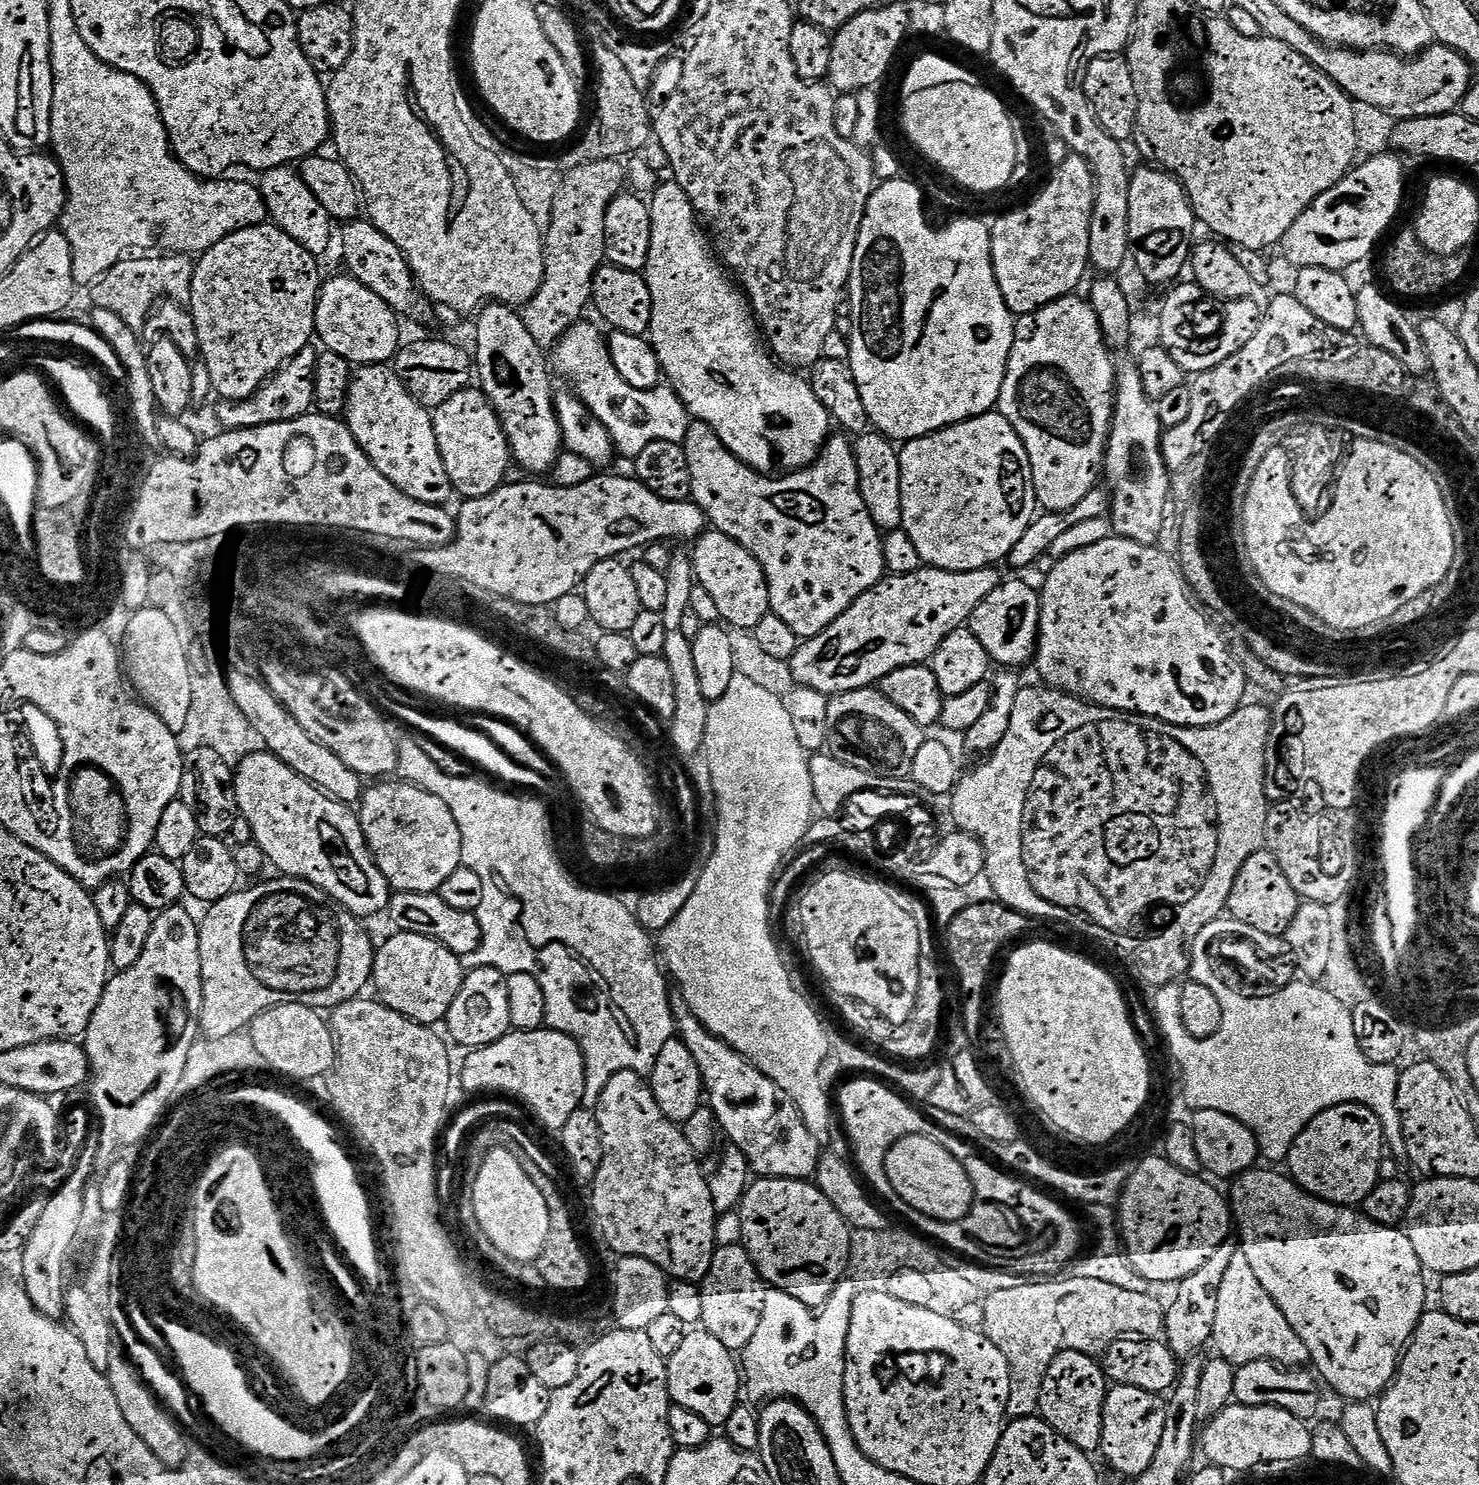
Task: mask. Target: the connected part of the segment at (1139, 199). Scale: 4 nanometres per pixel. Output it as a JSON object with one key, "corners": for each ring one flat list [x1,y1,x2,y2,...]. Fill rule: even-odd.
{"corners":[[1144,166,1131,173,1130,182,1130,241,1133,245,1140,244,1143,240,1156,240,1160,248,1168,252,1165,256,1151,256,1148,252,1137,255,1138,265,1148,279,1149,285,1168,284,1181,279,1180,271,1187,269,1190,256,1184,248,1184,239,1192,227,1197,227,1198,221,1184,187,1171,172,1165,172,1155,166]]}

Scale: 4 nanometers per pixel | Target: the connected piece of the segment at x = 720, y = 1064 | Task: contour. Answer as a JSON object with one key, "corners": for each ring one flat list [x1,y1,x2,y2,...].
{"corners":[[673,999,672,1015,676,1018,679,1040,686,1046,686,1050,690,1050,690,1054,694,1054,694,1062,698,1062,700,1076,704,1079,706,1100,716,1116,719,1131,723,1135,725,1132,729,1142,748,1159,747,1167,760,1178,811,1181,820,1169,822,1144,814,1134,810,1134,796,1103,773,1080,766,1078,766,1074,749,1064,743,1056,739,1056,725,1040,719,1040,715,1034,708,1032,683,999]]}

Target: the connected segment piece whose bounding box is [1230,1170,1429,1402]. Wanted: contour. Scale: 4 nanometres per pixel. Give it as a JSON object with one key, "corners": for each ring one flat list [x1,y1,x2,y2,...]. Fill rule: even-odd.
{"corners":[[1260,1171,1245,1172,1235,1181,1236,1189,1230,1195,1234,1220,1238,1228,1240,1224,1244,1239,1242,1250,1250,1267,1258,1282,1266,1286,1266,1294,1274,1298,1278,1310,1286,1314,1286,1322,1294,1326,1294,1334,1302,1338,1319,1379,1345,1396,1345,1401,1375,1401,1392,1387,1402,1353,1429,1307,1428,1288,1424,1285,1426,1269,1418,1254,1414,1254,1407,1231,1376,1224,1351,1207,1311,1196,1287,1175]]}

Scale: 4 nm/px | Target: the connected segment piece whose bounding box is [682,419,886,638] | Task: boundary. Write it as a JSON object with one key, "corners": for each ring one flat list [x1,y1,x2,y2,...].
{"corners":[[693,419,691,421,689,429,686,430,685,440,682,443,686,462,689,463,690,482,692,483,691,499,703,510,705,521,707,521,715,531,726,534,731,540,741,544,762,566,764,577,768,583,769,609,775,616,782,618,782,622,786,622,786,626,790,626,790,630,794,630,794,634,801,638,822,634,822,630,826,630,834,623,859,596,866,594,869,590,876,587,886,576,882,532,881,529,877,528,874,518,870,518,870,510,866,510,866,502,862,498,855,447,853,441,849,439,847,435,839,435,840,436,836,436,836,434,829,435,828,439,824,441,820,455,817,456,816,460,808,465,807,468,802,468,799,472,776,475,757,472,756,469,751,468,749,464,743,464,737,456,720,441,718,434,714,434,714,430,711,426,709,426,709,424,703,424,701,420]]}

